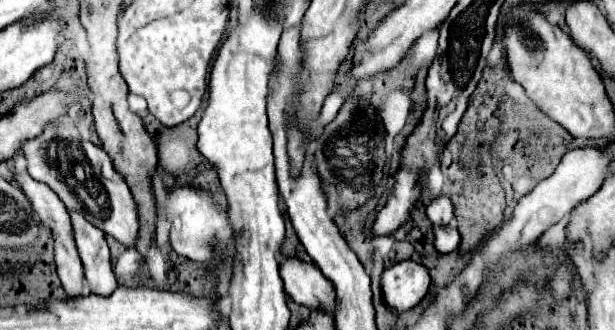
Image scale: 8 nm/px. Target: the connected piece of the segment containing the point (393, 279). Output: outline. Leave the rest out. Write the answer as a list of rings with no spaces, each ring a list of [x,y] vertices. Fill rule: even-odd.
[[[402,260],[382,274],[382,294],[394,312],[416,308],[430,286],[428,270],[416,260]]]

